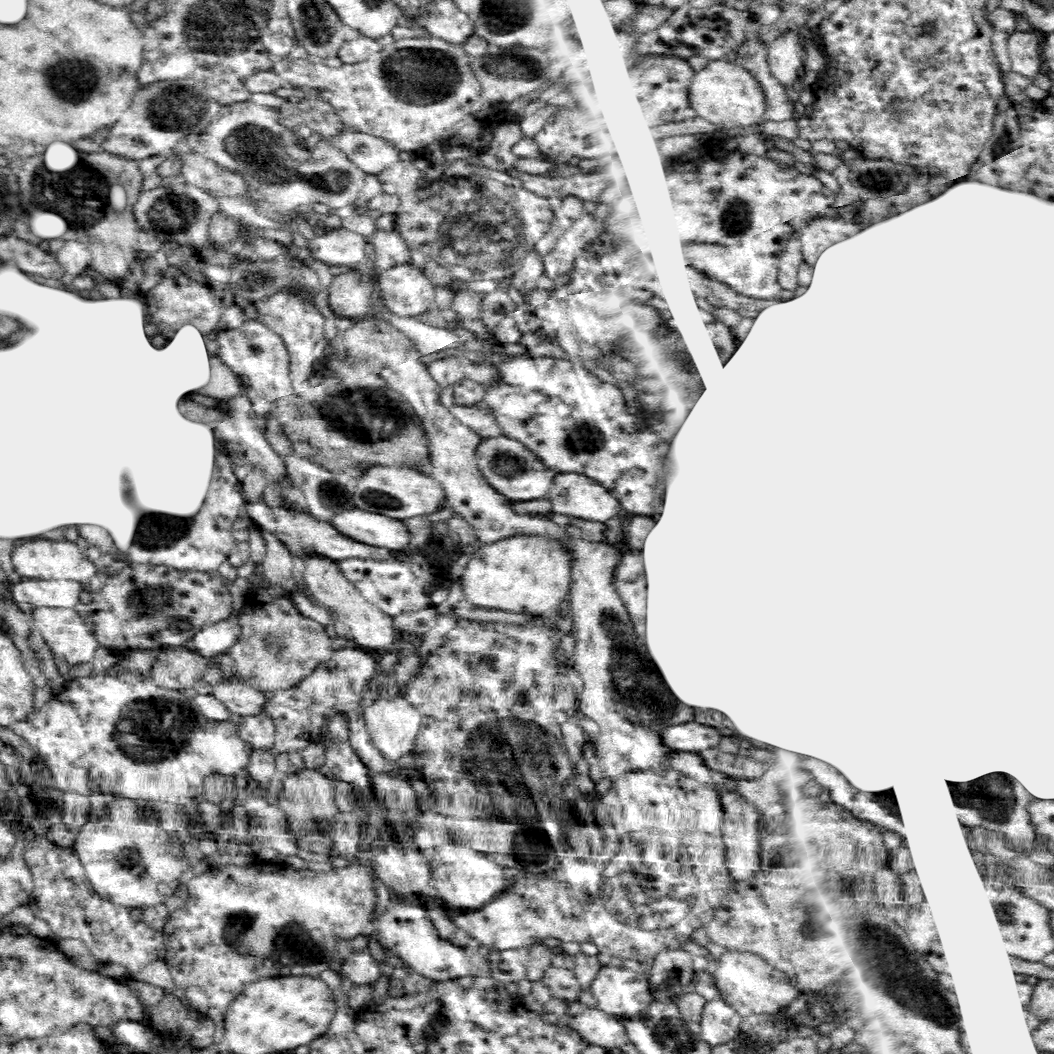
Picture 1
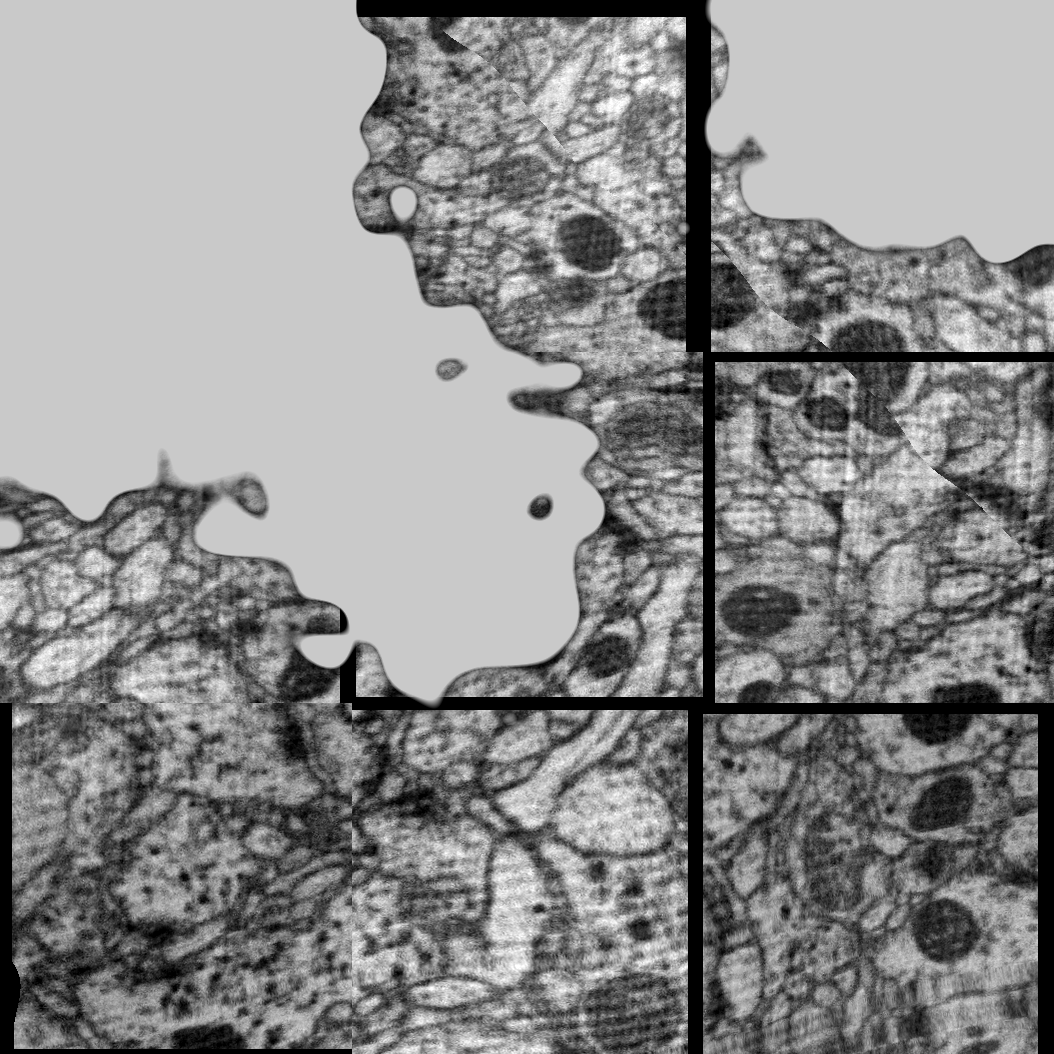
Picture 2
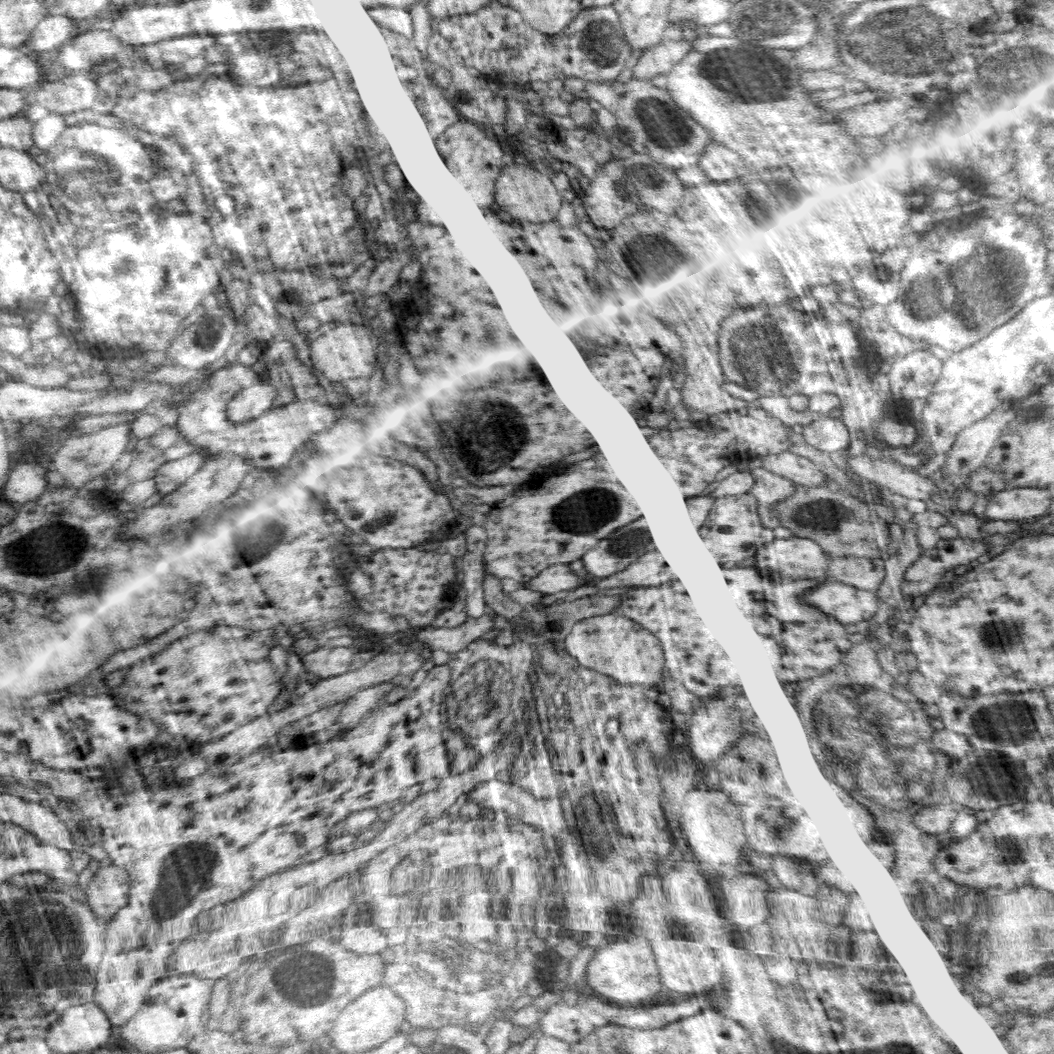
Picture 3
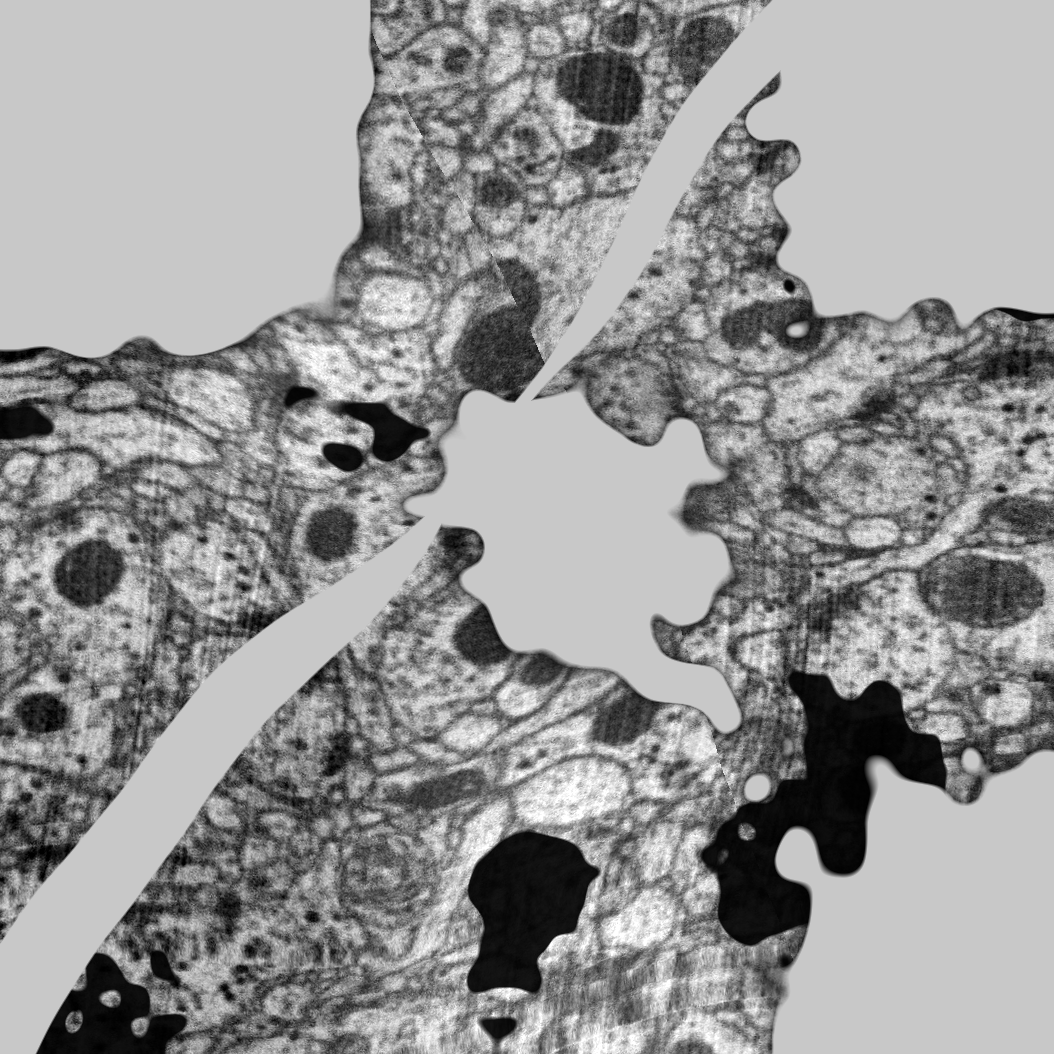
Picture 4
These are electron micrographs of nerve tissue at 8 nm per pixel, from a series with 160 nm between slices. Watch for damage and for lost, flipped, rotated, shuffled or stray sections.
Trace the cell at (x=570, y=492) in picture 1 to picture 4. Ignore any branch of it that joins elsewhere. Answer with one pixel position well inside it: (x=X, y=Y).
(x=466, y=734)

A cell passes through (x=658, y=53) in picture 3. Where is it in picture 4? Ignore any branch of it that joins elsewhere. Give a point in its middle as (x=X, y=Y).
(x=501, y=107)

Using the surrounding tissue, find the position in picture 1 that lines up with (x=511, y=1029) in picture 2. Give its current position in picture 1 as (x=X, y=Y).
(x=615, y=770)

